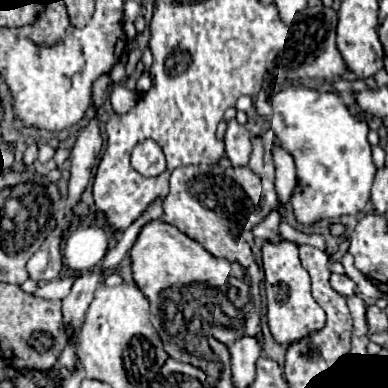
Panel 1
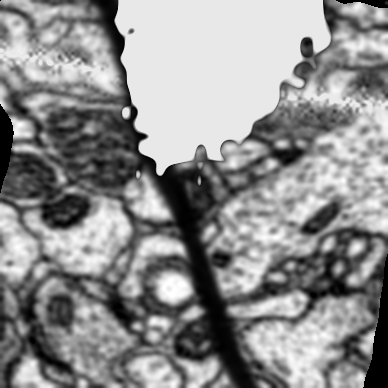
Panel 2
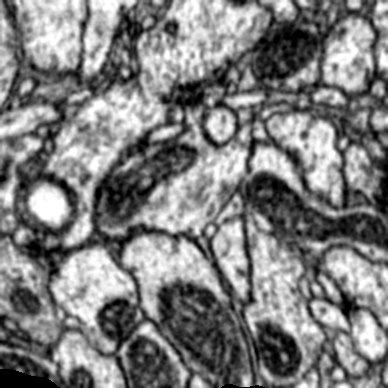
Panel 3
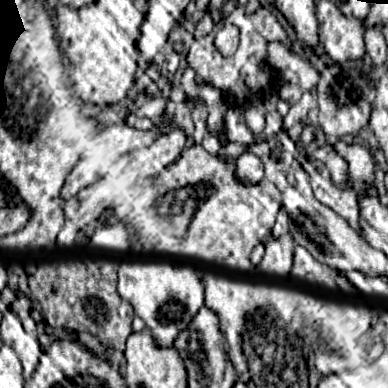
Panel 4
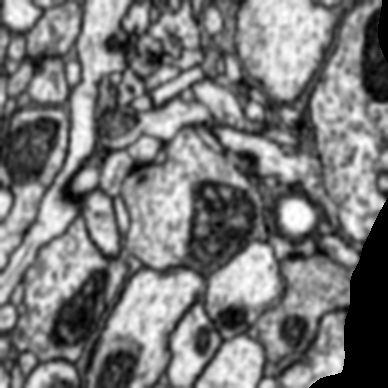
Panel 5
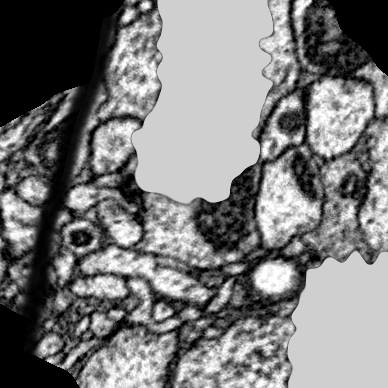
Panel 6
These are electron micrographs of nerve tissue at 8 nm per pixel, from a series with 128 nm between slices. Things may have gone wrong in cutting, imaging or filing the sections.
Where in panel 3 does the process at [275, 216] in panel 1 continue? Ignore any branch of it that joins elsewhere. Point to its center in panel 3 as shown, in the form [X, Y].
[234, 208]

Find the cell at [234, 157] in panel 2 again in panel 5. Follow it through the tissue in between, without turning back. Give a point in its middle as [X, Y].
[145, 148]

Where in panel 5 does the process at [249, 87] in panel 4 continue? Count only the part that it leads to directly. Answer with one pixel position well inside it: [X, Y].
[182, 26]

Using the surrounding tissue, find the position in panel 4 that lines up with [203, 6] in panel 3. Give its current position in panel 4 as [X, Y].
[263, 17]

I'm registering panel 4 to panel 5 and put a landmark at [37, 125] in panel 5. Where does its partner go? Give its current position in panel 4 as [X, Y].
[350, 157]

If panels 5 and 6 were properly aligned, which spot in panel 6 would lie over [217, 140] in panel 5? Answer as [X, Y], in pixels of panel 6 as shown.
[159, 267]

